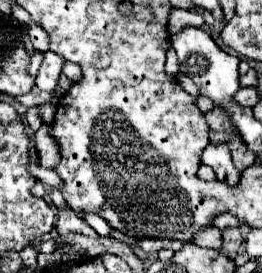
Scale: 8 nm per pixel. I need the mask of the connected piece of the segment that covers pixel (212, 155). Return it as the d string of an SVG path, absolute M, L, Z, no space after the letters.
M210 143L202 151L202 163L210 165L218 175L218 179L224 183L234 185L240 179L240 171L232 165L232 155L226 143Z

